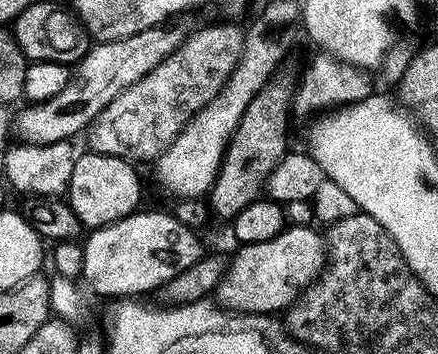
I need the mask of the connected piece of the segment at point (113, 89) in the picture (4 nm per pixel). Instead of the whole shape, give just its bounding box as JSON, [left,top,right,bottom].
[17,22,188,144]

